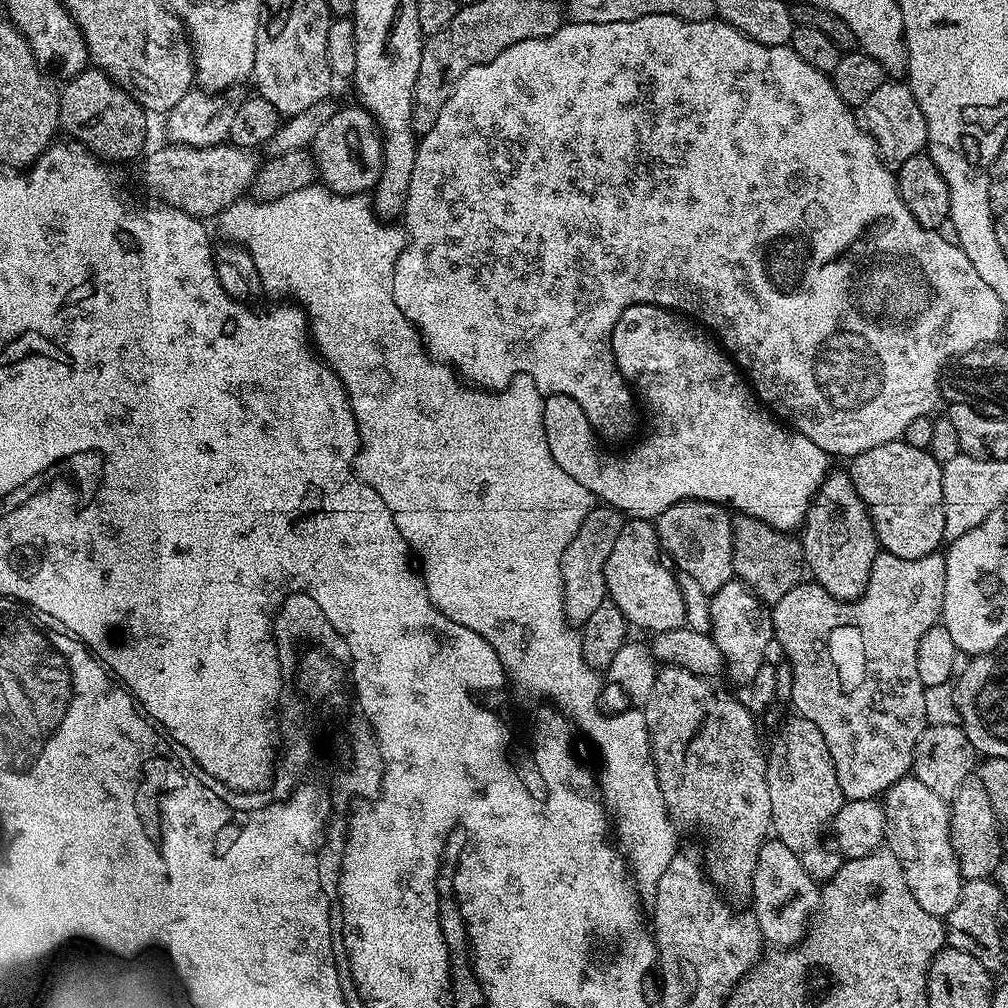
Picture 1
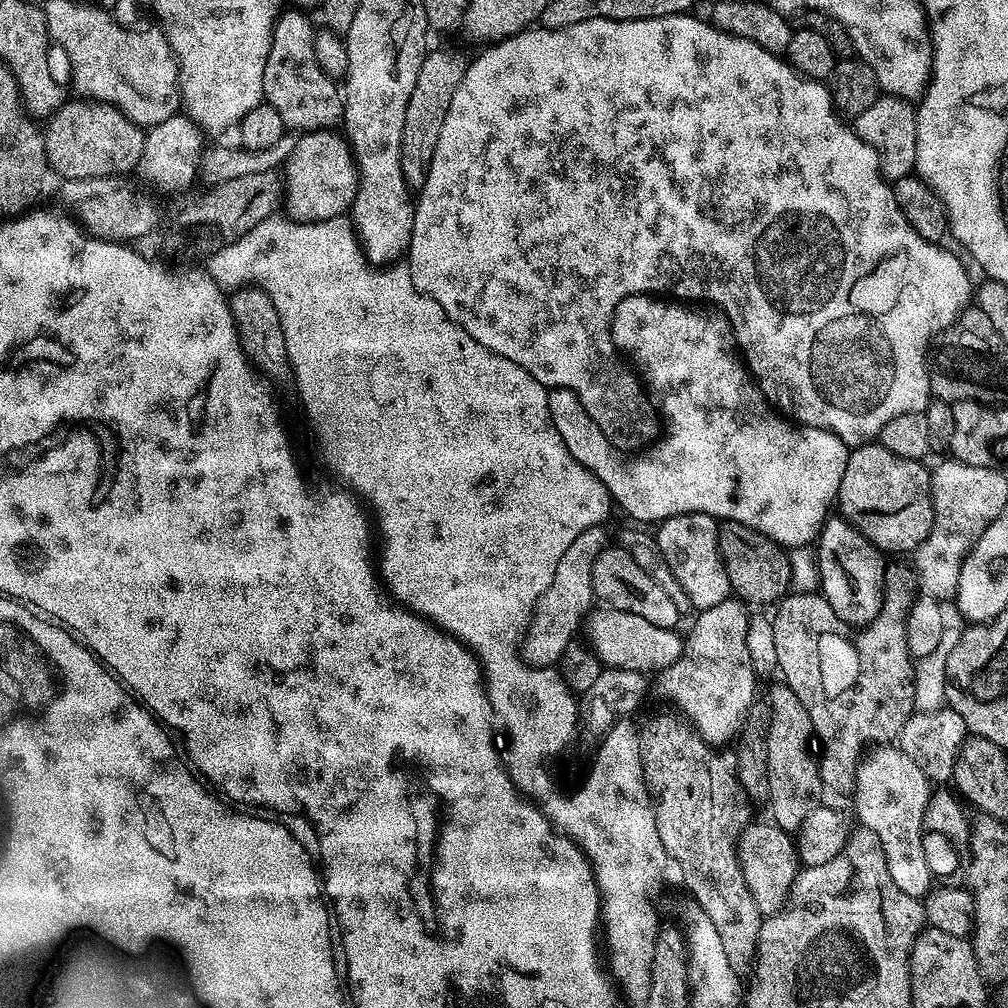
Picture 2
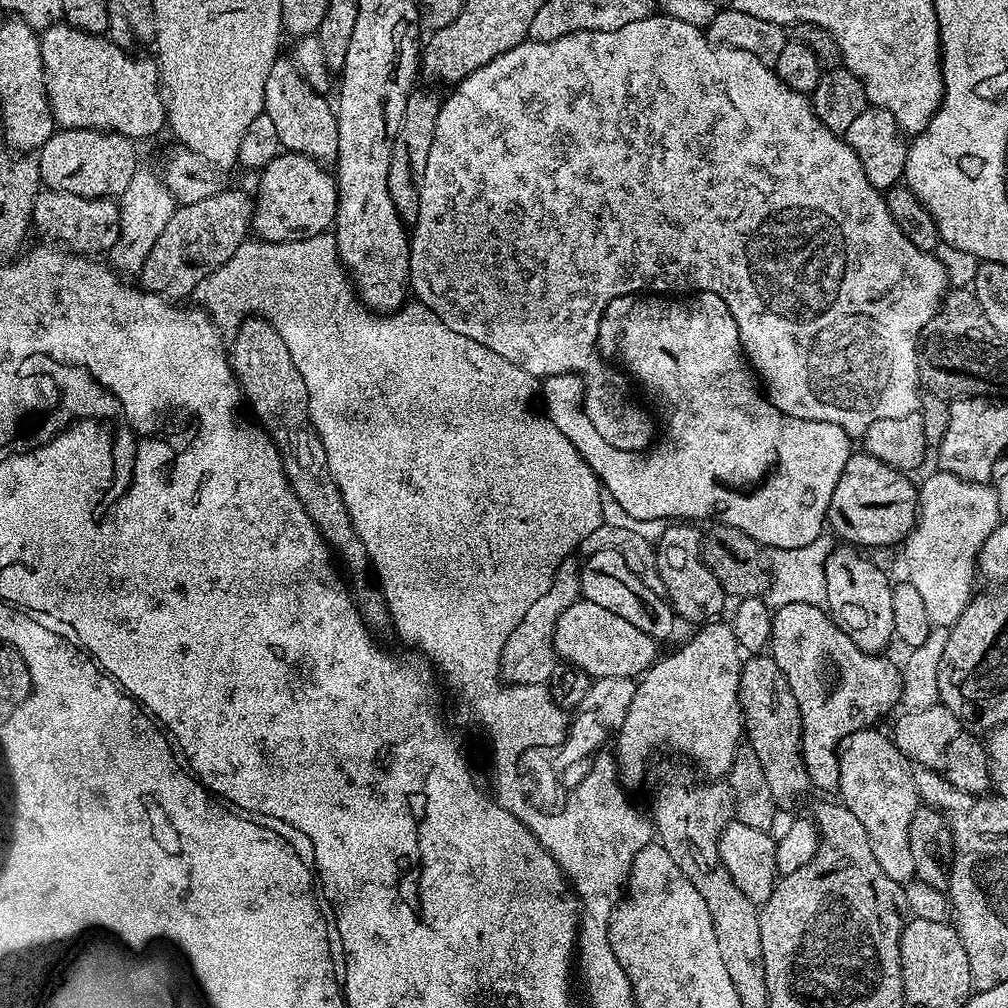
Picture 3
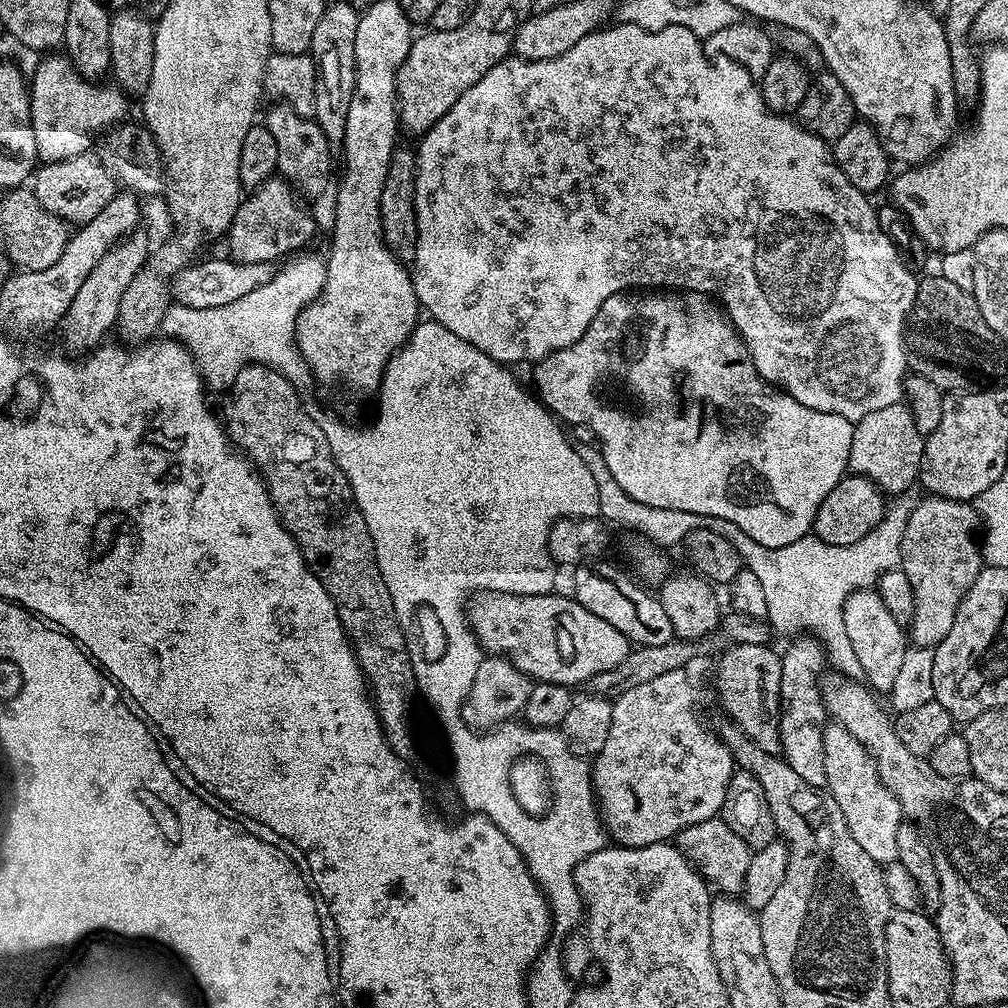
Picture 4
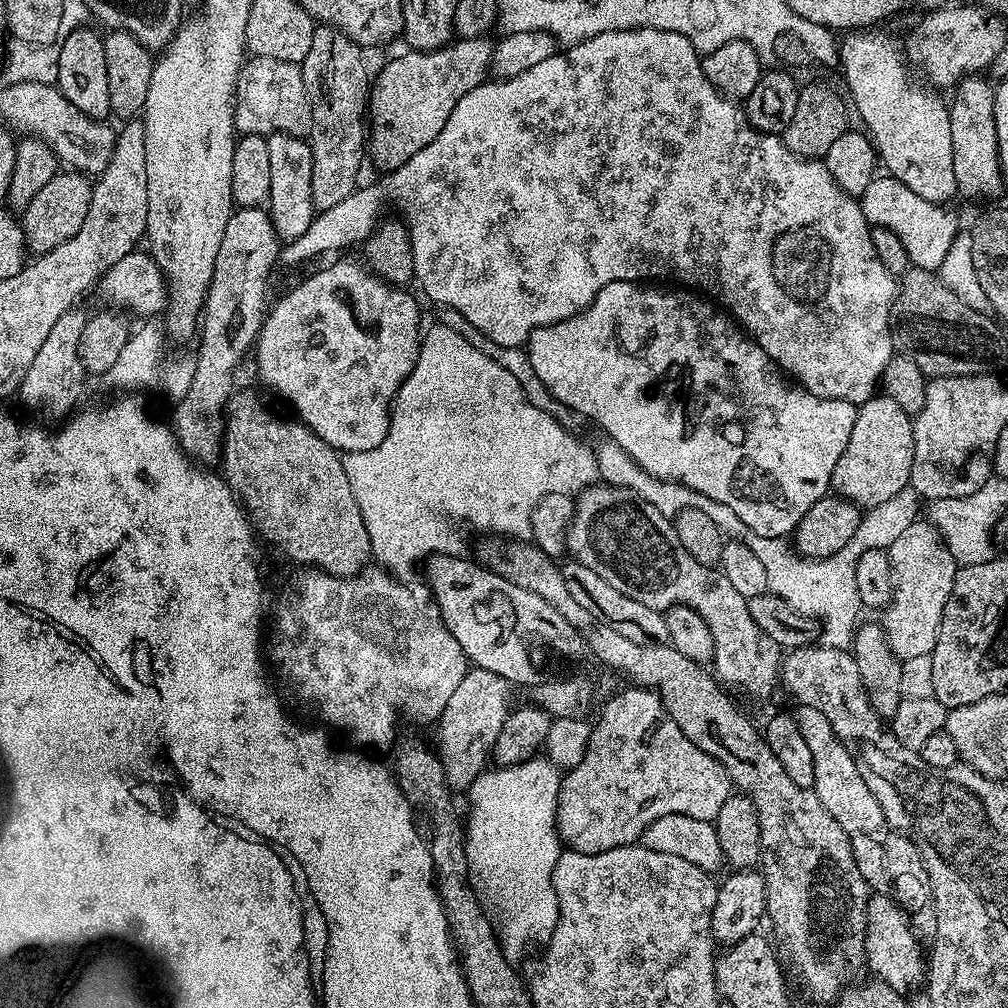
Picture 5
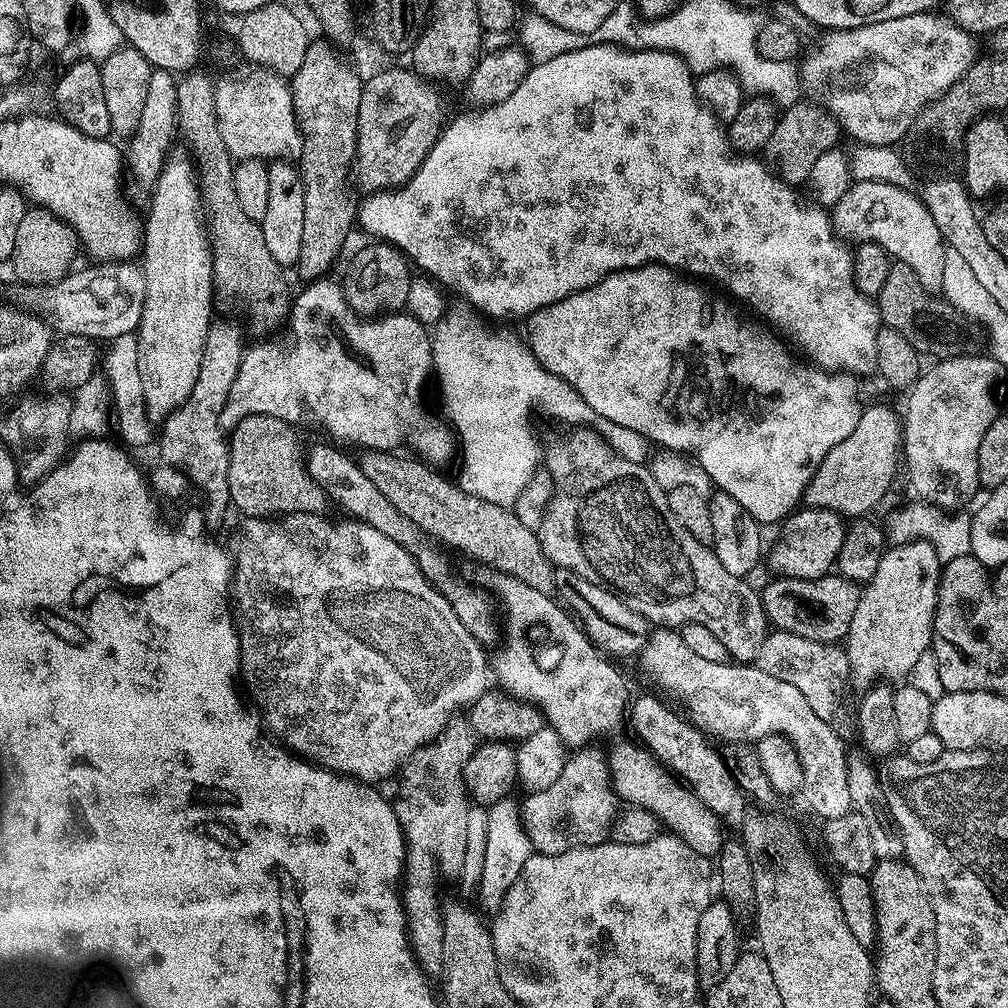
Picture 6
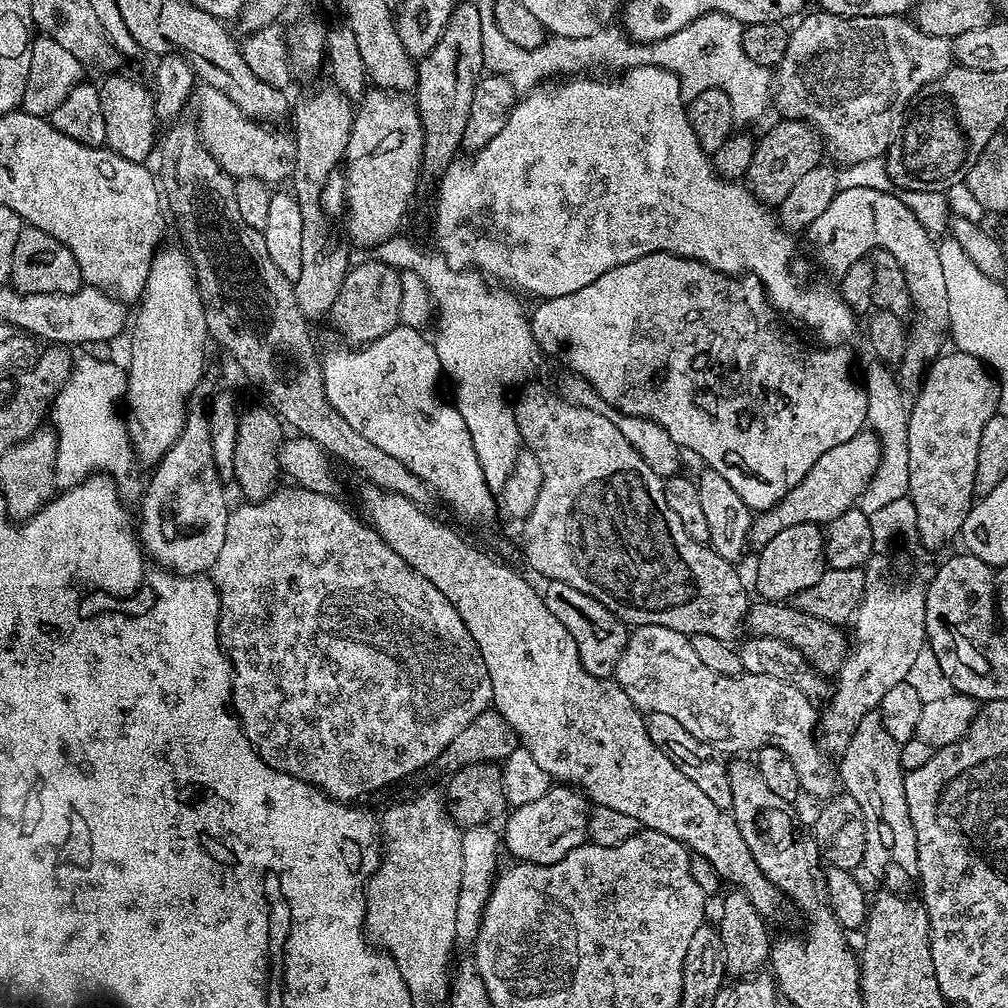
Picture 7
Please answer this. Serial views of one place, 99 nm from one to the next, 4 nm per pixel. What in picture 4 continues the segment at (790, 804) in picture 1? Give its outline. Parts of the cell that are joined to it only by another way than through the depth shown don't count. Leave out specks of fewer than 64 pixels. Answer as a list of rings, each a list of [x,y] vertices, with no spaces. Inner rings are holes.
[[[733,644],[719,657],[720,669],[716,672],[716,684],[720,687],[720,700],[729,717],[749,736],[755,744],[762,746],[764,752],[780,752],[780,687],[782,686],[781,653],[762,644]]]

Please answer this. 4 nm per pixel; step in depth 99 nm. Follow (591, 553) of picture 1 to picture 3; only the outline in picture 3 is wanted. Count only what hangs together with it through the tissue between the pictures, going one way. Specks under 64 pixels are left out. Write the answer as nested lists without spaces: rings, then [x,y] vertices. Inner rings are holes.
[[[569,558],[560,563],[550,582],[550,590],[546,590],[546,594],[542,594],[542,598],[538,598],[538,602],[530,605],[530,610],[526,610],[526,614],[522,614],[522,622],[518,622],[518,626],[514,626],[514,630],[510,633],[510,638],[506,638],[506,646],[502,646],[500,655],[500,675],[507,683],[547,685],[550,674],[554,674],[558,663],[556,649],[552,647],[554,626],[558,622],[562,610],[566,610],[566,606],[570,606],[575,600],[581,599],[580,564],[574,561],[575,559]]]

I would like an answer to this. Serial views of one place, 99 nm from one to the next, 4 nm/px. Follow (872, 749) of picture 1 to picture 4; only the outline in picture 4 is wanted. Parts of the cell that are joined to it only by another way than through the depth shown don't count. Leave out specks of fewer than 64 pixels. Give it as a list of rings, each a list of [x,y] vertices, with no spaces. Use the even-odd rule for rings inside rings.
[[[806,638],[810,640],[796,640],[788,649],[783,649],[780,661],[782,662],[782,686],[780,687],[780,752],[785,762],[790,766],[790,770],[794,770],[794,774],[798,774],[798,778],[802,778],[802,782],[806,782],[810,786],[823,789],[826,785],[826,758],[822,750],[822,738],[824,737],[824,726],[826,723],[826,711],[824,709],[824,697],[820,695],[821,677],[816,676],[816,672],[823,673],[826,668],[826,651],[825,646],[816,638]]]

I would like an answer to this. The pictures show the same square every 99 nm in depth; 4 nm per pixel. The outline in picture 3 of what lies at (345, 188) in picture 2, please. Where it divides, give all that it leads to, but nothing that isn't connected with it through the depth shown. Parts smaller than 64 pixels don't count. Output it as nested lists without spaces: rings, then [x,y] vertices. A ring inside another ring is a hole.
[[[281,151],[274,162],[270,162],[259,173],[260,185],[254,191],[254,207],[252,210],[251,231],[259,239],[270,242],[294,242],[302,238],[314,238],[325,235],[336,223],[336,207],[340,190],[336,186],[335,175],[328,172],[323,163],[312,160],[308,156],[303,156],[297,152]]]

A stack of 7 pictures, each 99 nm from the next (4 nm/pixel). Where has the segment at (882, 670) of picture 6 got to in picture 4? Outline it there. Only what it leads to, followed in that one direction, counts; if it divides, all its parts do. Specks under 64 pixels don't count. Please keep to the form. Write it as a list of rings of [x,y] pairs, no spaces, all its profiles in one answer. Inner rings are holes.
[[[929,495],[921,499],[910,514],[902,537],[899,567],[904,569],[906,578],[910,578],[914,594],[914,610],[910,621],[910,640],[913,645],[935,649],[942,638],[950,634],[950,626],[954,626],[954,614],[982,567],[976,524],[978,526],[978,515],[971,503],[948,500],[942,496]]]

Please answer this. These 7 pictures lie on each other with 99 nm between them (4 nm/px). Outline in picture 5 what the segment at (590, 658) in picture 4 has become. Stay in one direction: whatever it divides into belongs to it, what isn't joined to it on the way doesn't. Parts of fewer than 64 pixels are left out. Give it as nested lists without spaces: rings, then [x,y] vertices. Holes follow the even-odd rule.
[[[430,556],[422,572],[428,575],[426,587],[440,607],[442,618],[454,634],[458,646],[468,655],[469,661],[490,674],[506,678],[513,686],[531,686],[537,683],[536,664],[532,661],[532,643],[537,640],[553,648],[560,656],[576,656],[585,651],[584,639],[538,594],[522,590],[514,582],[494,574],[475,559],[458,556]]]

